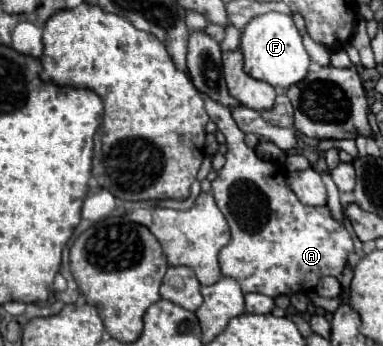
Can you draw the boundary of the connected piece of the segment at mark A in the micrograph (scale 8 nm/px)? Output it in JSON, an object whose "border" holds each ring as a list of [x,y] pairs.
{"border":[[[206,95],[202,97],[206,101],[206,113],[224,133],[226,145],[228,145],[226,165],[220,169],[218,177],[212,181],[212,197],[218,209],[224,213],[230,225],[230,233],[232,233],[230,243],[220,251],[222,275],[236,279],[244,293],[256,291],[268,297],[278,297],[278,295],[290,297],[294,293],[310,293],[314,291],[320,277],[326,277],[326,275],[338,277],[344,271],[350,255],[354,253],[354,243],[346,227],[338,219],[332,217],[326,205],[324,207],[302,205],[296,199],[296,195],[290,191],[290,187],[286,185],[284,169],[278,167],[276,163],[260,159],[256,151],[244,143],[244,131],[236,125],[230,109],[220,103],[214,103]]]}

